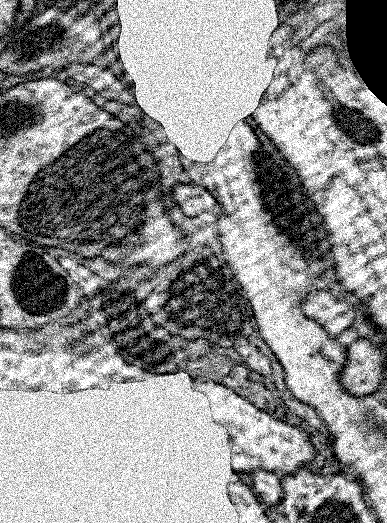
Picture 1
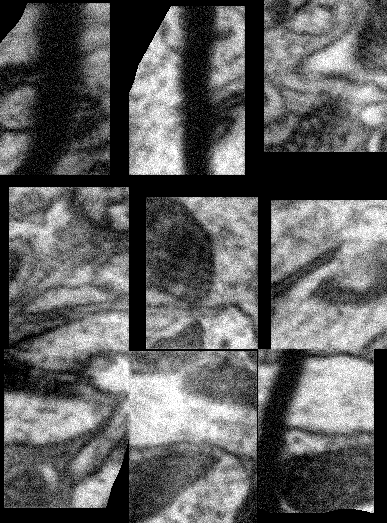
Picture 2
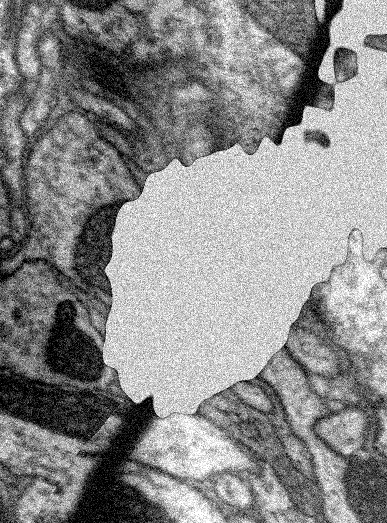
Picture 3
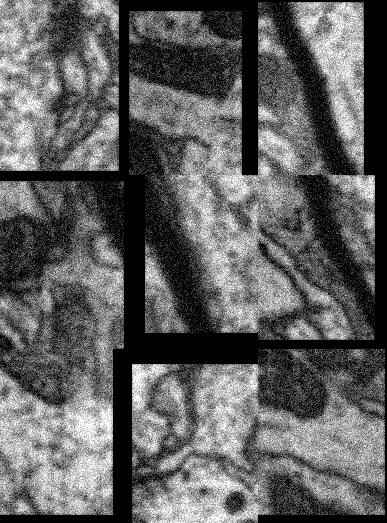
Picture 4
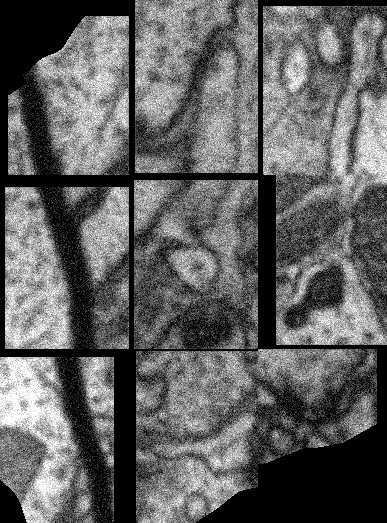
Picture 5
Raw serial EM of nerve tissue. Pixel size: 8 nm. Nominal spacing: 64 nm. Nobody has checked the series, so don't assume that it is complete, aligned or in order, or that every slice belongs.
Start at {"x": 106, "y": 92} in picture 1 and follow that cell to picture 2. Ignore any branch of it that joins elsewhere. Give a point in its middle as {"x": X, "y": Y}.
{"x": 60, "y": 297}

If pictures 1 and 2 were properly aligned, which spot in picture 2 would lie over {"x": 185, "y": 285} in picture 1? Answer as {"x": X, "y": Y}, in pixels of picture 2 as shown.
{"x": 95, "y": 111}

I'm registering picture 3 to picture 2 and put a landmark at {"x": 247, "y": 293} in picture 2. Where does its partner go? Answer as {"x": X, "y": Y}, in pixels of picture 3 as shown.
{"x": 39, "y": 245}

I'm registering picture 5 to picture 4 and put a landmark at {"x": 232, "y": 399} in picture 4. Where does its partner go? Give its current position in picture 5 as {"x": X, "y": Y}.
{"x": 202, "y": 387}

